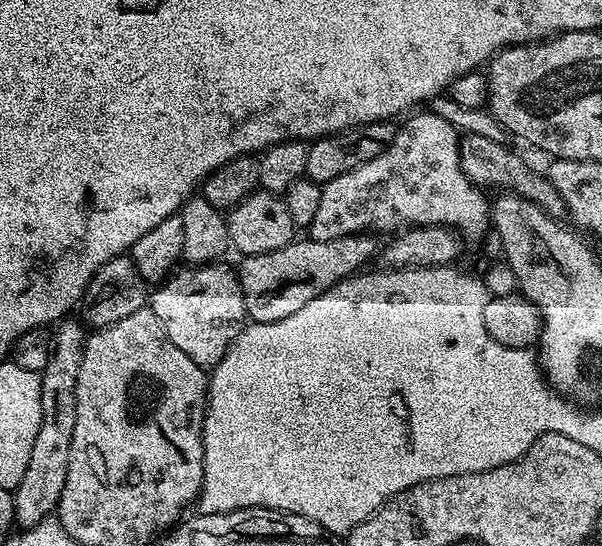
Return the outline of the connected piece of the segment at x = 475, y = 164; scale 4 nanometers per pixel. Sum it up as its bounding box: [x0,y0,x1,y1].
[459,134,565,217]

